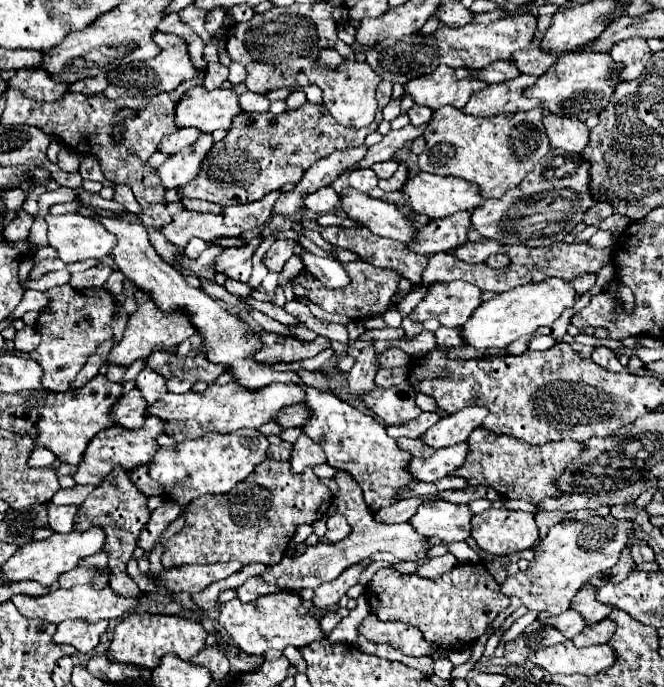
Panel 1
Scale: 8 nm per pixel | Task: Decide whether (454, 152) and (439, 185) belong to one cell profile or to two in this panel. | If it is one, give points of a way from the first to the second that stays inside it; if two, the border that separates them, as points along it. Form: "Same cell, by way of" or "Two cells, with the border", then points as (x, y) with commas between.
Two cells, with the border (421, 171), (437, 174), (438, 176), (453, 176), (470, 184), (475, 184), (485, 199)

